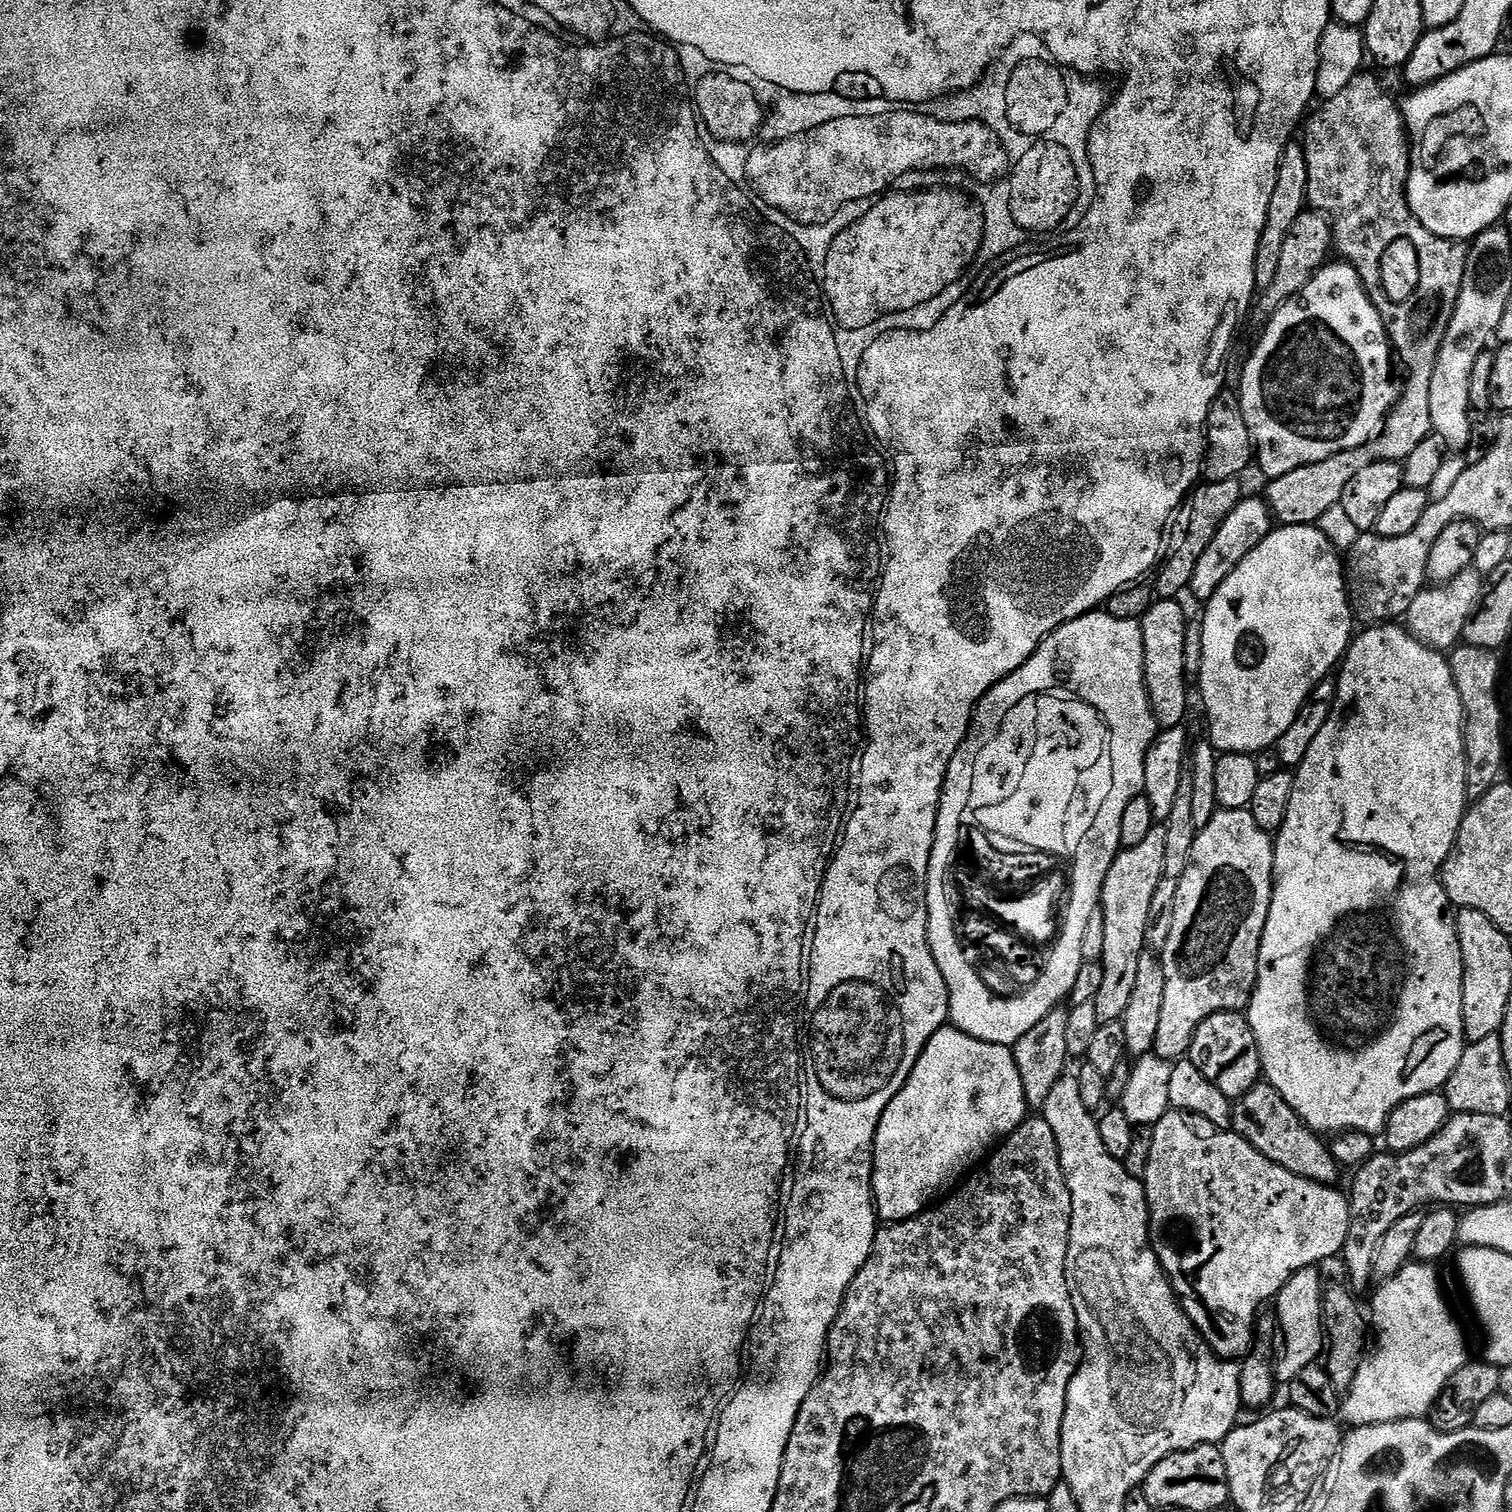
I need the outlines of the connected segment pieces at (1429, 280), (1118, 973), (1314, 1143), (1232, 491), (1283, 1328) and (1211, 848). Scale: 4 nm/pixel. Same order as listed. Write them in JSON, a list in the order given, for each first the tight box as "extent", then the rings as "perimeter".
[{"extent":[1267,70,1468,525],"perimeter":[[[1361,70],[1342,92],[1319,106],[1321,108],[1307,117],[1302,128],[1308,175],[1308,204],[1317,212],[1330,214],[1335,255],[1340,255],[1337,257],[1341,261],[1352,264],[1354,270],[1358,270],[1364,289],[1368,291],[1369,298],[1382,318],[1384,329],[1388,332],[1392,351],[1399,363],[1400,360],[1404,363],[1408,377],[1403,377],[1400,400],[1384,419],[1383,427],[1367,444],[1339,452],[1322,462],[1290,470],[1290,474],[1282,474],[1267,481],[1268,506],[1281,525],[1315,525],[1322,514],[1330,510],[1330,506],[1340,503],[1342,490],[1346,490],[1346,486],[1365,466],[1374,466],[1374,462],[1387,460],[1403,462],[1415,450],[1418,442],[1425,440],[1432,432],[1430,378],[1434,378],[1438,350],[1442,346],[1442,338],[1446,338],[1468,261],[1468,248],[1461,241],[1447,240],[1426,230],[1426,226],[1418,222],[1408,205],[1408,171],[1412,165],[1408,125],[1404,123],[1401,105],[1386,92],[1381,82],[1372,73]]]},{"extent":[1094,826,1166,1025],"perimeter":[[[1157,826],[1146,834],[1145,840],[1138,846],[1130,846],[1119,852],[1106,874],[1098,909],[1106,926],[1099,959],[1104,967],[1103,983],[1094,1001],[1101,1025],[1115,1020],[1123,1021],[1126,1014],[1138,974],[1138,958],[1142,958],[1146,951],[1146,918],[1150,918],[1150,902],[1154,899],[1154,890],[1158,890],[1165,866],[1166,830]]]},{"extent":[1231,1083,1342,1186],"perimeter":[[[1270,1083],[1254,1085],[1245,1096],[1235,1101],[1231,1131],[1250,1142],[1250,1146],[1270,1158],[1270,1162],[1278,1162],[1278,1166],[1290,1170],[1290,1174],[1298,1174],[1307,1180],[1332,1186],[1337,1183],[1340,1172],[1342,1173],[1341,1165],[1332,1157],[1331,1147],[1320,1141],[1323,1140],[1321,1133],[1309,1128],[1289,1106],[1286,1098],[1282,1098],[1282,1094],[1278,1094]]]},{"extent":[1154,479,1246,599],"perimeter":[[[1239,479],[1223,480],[1222,482],[1209,480],[1201,483],[1185,499],[1178,513],[1178,519],[1175,521],[1175,524],[1177,523],[1176,533],[1173,536],[1171,533],[1170,543],[1166,548],[1166,559],[1158,568],[1160,577],[1154,580],[1154,592],[1159,599],[1180,598],[1183,597],[1183,592],[1189,591],[1194,578],[1194,570],[1198,566],[1198,558],[1206,554],[1206,546],[1210,546],[1210,542],[1214,542],[1214,534],[1218,534],[1218,526],[1222,526],[1230,510],[1234,510],[1234,506],[1238,506],[1238,502],[1246,495],[1246,489],[1240,483]]]},{"extent":[1274,1266,1326,1382],"perimeter":[[[1316,1266],[1298,1270],[1290,1278],[1290,1282],[1286,1282],[1286,1286],[1282,1286],[1282,1290],[1276,1295],[1274,1316],[1278,1321],[1278,1332],[1282,1337],[1282,1344],[1284,1340],[1284,1361],[1281,1359],[1276,1365],[1277,1381],[1287,1382],[1298,1378],[1298,1374],[1302,1374],[1306,1366],[1317,1363],[1325,1351],[1322,1302],[1326,1281],[1320,1277],[1320,1271],[1321,1269]]]},{"extent":[1154,808,1276,1062],"perimeter":[[[1220,808],[1206,822],[1206,826],[1199,829],[1194,842],[1194,850],[1190,850],[1190,862],[1186,866],[1186,874],[1182,874],[1182,882],[1178,886],[1178,898],[1174,902],[1174,926],[1170,929],[1170,938],[1166,938],[1166,946],[1162,950],[1162,963],[1166,974],[1166,998],[1162,1001],[1162,1015],[1158,1022],[1158,1034],[1156,1035],[1156,1047],[1154,1052],[1162,1059],[1175,1062],[1187,1053],[1192,1045],[1194,1034],[1210,1014],[1219,1012],[1244,1012],[1256,989],[1258,978],[1258,950],[1262,946],[1262,934],[1266,930],[1266,918],[1270,914],[1270,902],[1272,901],[1272,871],[1274,870],[1274,858],[1276,850],[1273,837],[1258,822],[1254,822],[1252,813],[1247,808]]]}]

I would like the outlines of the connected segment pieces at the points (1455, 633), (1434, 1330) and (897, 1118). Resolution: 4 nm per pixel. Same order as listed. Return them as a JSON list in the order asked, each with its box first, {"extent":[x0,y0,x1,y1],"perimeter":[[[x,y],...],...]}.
[{"extent":[1406,567,1485,650],"perimeter":[[[1470,567],[1458,578],[1452,578],[1445,584],[1425,587],[1410,602],[1410,610],[1406,617],[1406,627],[1416,639],[1437,650],[1452,650],[1461,643],[1466,622],[1474,614],[1476,607],[1480,605],[1480,599],[1484,593],[1485,577]]]},{"extent":[1342,1262,1470,1428],"perimeter":[[[1410,1262],[1397,1276],[1383,1281],[1376,1293],[1371,1293],[1370,1324],[1374,1329],[1374,1351],[1365,1359],[1342,1400],[1343,1419],[1348,1419],[1352,1428],[1427,1417],[1450,1378],[1468,1363],[1470,1353],[1464,1332],[1455,1314],[1448,1309],[1440,1293],[1440,1276],[1432,1268],[1435,1267],[1428,1262]]]},{"extent":[872,1026,1030,1222],"perimeter":[[[955,1026],[939,1028],[930,1038],[930,1042],[926,1042],[926,1046],[922,1050],[922,1054],[918,1058],[910,1078],[904,1083],[899,1094],[890,1102],[890,1106],[886,1106],[886,1110],[876,1127],[876,1141],[872,1147],[872,1198],[876,1205],[877,1217],[884,1222],[895,1222],[898,1220],[908,1220],[911,1216],[920,1215],[941,1195],[939,1192],[955,1176],[961,1175],[960,1177],[963,1177],[969,1169],[979,1165],[997,1145],[1008,1139],[1010,1133],[1016,1131],[1018,1125],[1029,1119],[1029,1116],[1030,1109],[1026,1102],[1026,1090],[1022,1090],[1022,1074],[1018,1074],[1016,1054],[1009,1045],[982,1042]]]}]

